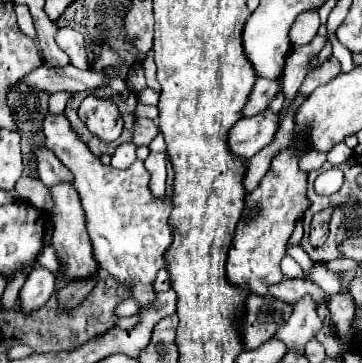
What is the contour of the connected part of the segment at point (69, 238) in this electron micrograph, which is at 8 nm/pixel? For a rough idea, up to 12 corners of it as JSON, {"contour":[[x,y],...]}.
{"contour":[[73,182],[49,188],[53,248],[67,278],[97,272]]}

